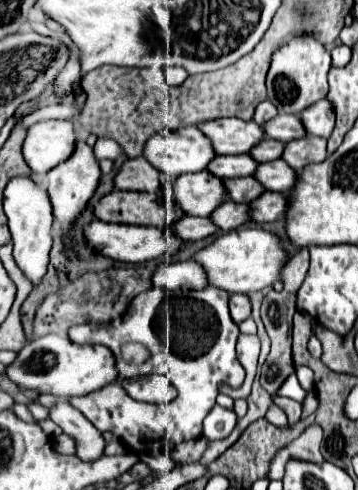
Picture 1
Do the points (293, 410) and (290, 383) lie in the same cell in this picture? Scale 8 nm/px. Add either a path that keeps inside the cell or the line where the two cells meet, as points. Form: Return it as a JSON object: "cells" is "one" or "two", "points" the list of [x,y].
{"cells":"two","points":[[278,395],[292,398],[293,400],[300,402],[302,405]]}

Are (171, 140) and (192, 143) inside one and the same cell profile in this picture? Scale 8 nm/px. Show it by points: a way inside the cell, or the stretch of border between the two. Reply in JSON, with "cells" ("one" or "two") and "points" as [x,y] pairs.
{"cells":"one","points":[[182,143]]}

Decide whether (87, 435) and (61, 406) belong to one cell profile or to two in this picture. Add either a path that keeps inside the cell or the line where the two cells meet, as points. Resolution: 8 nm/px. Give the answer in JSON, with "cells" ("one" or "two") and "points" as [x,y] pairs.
{"cells":"one","points":[[83,427]]}

